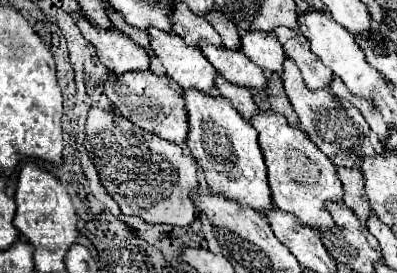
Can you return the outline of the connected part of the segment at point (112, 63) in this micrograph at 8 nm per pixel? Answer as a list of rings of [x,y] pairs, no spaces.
[[[83,18],[81,32],[97,48],[99,60],[109,68],[111,74],[149,70],[149,54],[133,44],[133,40],[125,38],[125,34],[117,30],[101,30]]]

